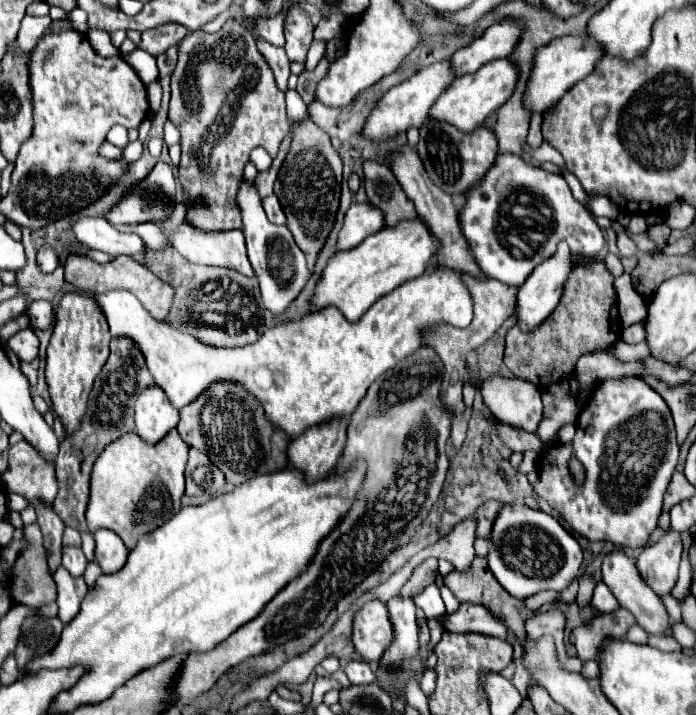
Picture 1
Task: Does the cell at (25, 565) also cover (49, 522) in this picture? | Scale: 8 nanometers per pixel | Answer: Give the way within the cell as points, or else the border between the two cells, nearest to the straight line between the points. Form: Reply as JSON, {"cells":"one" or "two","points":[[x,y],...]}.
{"cells":"two","points":[[37,522],[37,524],[40,526],[43,535],[43,546],[47,553],[48,569],[50,570],[50,573],[53,574]]}

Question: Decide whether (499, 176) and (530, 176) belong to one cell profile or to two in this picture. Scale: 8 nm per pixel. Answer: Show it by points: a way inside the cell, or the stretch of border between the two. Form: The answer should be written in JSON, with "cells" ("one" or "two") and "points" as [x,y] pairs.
{"cells":"one","points":[[515,181]]}

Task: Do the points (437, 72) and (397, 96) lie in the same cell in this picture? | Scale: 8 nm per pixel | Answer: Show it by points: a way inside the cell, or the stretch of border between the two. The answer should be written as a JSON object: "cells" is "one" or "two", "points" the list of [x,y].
{"cells":"one","points":[[417,88]]}

